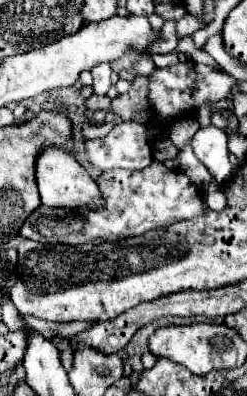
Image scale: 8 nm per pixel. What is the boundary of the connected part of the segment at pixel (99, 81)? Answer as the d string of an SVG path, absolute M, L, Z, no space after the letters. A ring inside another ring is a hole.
M98 64L98 68L92 70L92 78L94 78L92 88L94 88L94 94L106 94L110 90L110 86L112 86L110 74L112 74L112 70L110 70L108 64Z

